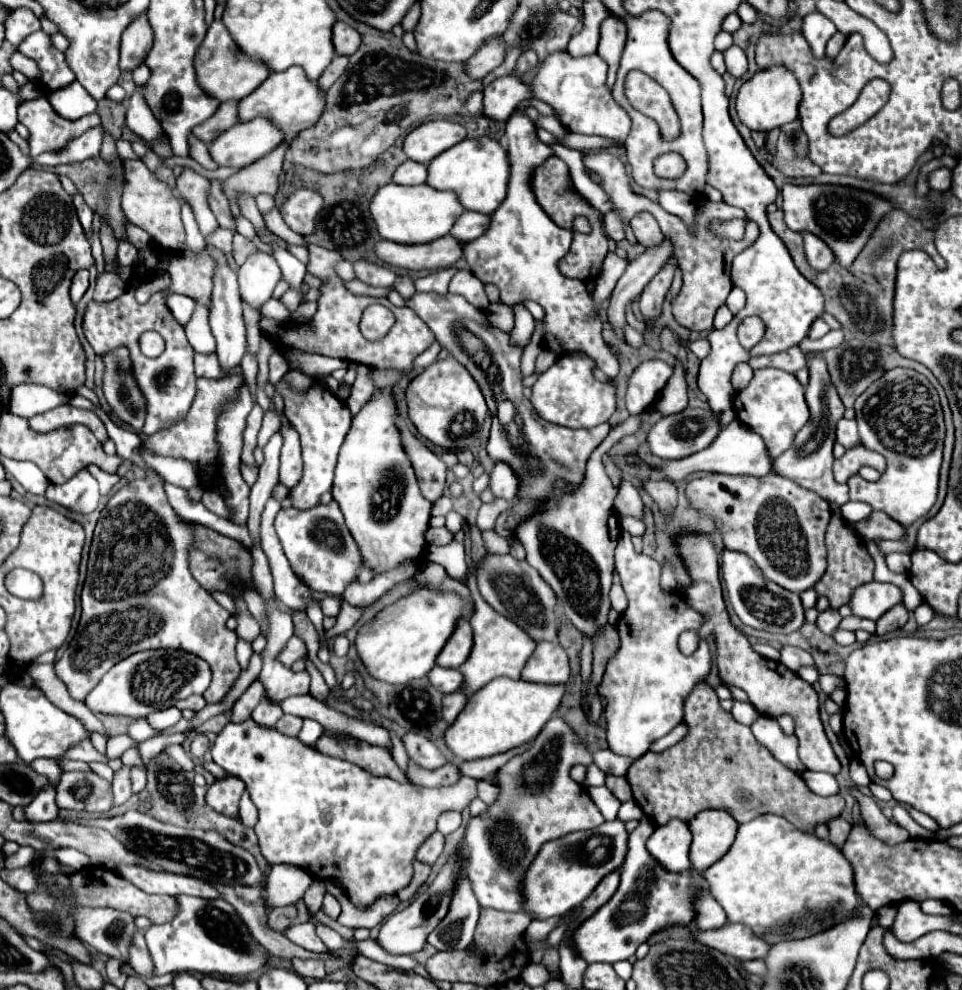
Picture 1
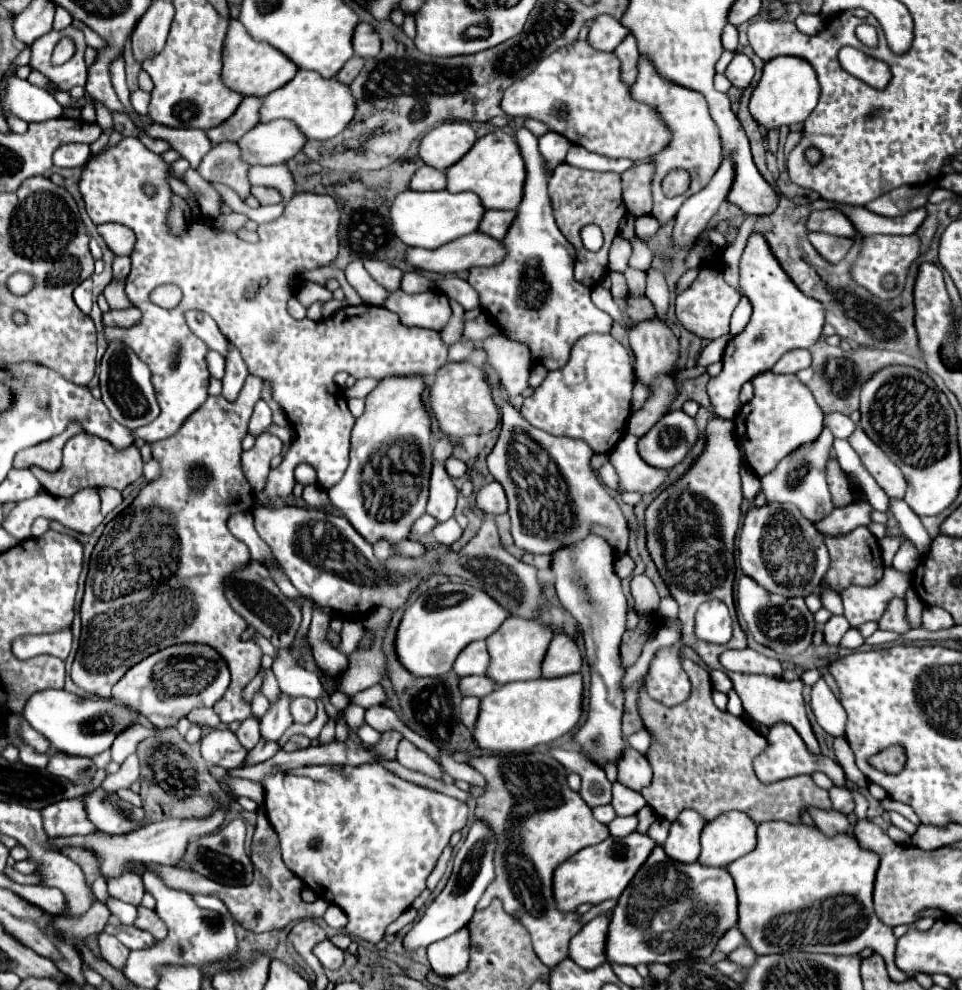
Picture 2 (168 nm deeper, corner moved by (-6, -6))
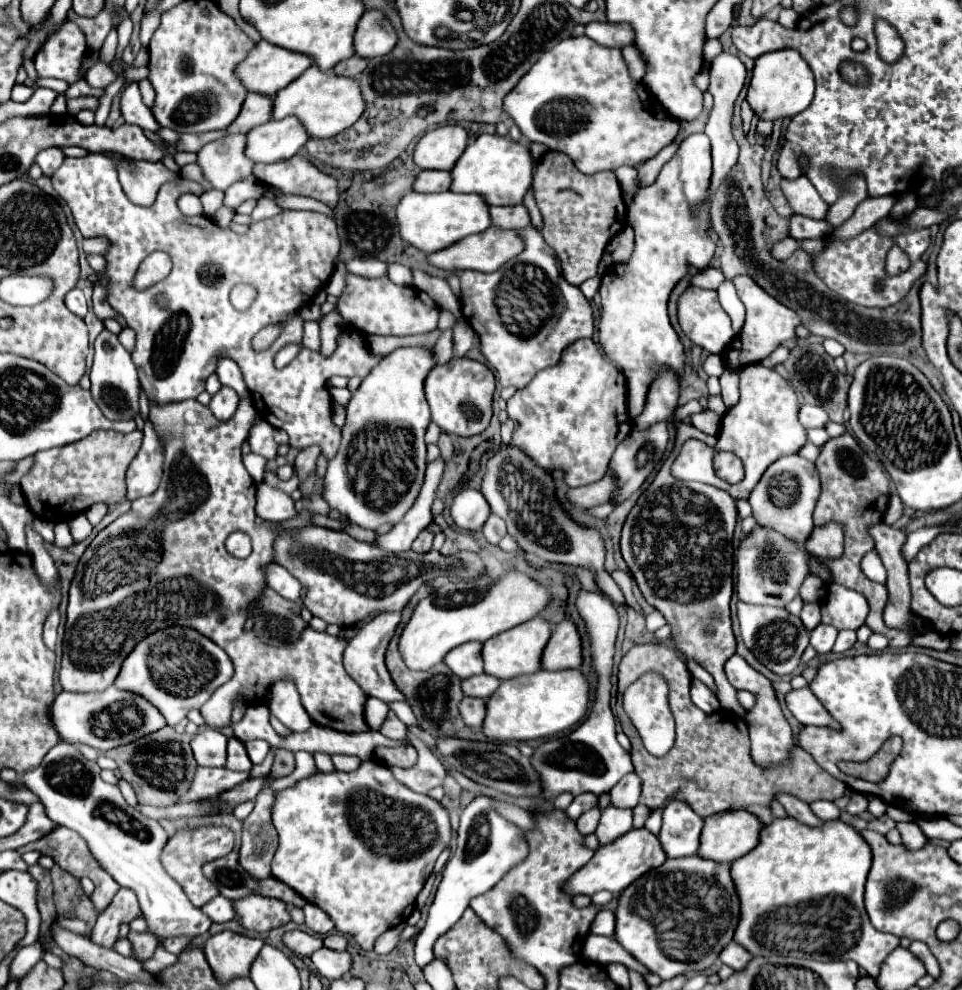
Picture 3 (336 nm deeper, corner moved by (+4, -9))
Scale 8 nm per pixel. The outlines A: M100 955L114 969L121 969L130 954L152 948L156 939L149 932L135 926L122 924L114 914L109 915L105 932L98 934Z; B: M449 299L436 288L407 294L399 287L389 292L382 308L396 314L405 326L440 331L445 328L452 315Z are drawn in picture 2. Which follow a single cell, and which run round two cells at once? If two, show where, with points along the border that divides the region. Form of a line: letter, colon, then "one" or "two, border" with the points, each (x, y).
A: two, border (105, 932), (112, 934), (133, 952)
B: one

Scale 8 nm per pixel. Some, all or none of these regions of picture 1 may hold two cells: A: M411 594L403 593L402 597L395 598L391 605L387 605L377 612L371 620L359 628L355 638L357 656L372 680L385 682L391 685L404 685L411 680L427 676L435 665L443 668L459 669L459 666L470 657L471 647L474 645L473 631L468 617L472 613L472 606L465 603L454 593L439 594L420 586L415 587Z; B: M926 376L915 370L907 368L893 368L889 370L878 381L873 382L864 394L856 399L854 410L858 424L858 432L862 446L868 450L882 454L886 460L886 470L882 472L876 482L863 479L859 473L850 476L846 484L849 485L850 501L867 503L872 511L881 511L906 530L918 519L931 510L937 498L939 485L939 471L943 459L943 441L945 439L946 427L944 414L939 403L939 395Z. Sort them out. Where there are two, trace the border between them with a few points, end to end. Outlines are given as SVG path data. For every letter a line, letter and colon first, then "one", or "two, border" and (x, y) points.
A: two, border (466, 620), (461, 619), (454, 626), (453, 631), (437, 654), (436, 664)
B: one

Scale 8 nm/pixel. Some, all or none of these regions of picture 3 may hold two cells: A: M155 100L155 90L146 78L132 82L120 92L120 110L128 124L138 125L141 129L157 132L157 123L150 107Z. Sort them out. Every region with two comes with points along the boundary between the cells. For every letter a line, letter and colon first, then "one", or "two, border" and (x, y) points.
A: two, border (138, 82), (137, 86), (141, 98), (149, 107)

